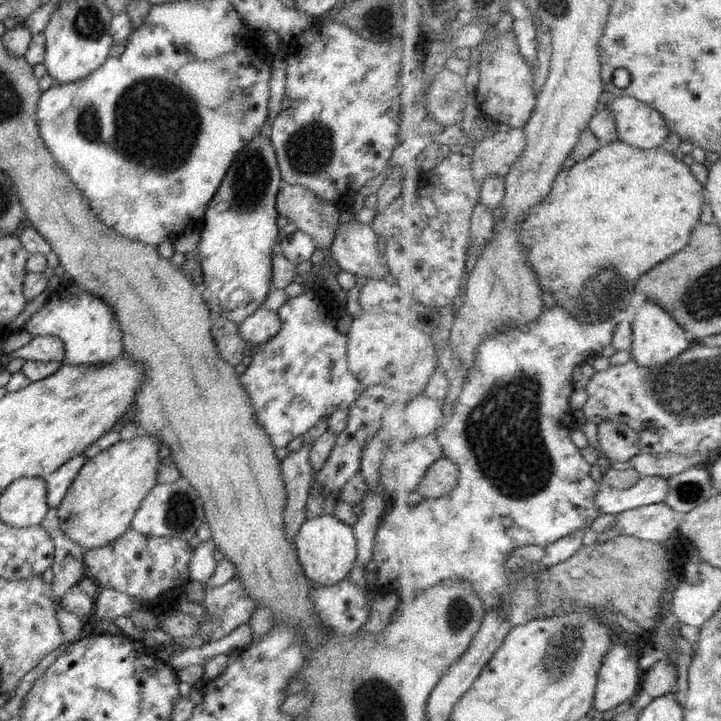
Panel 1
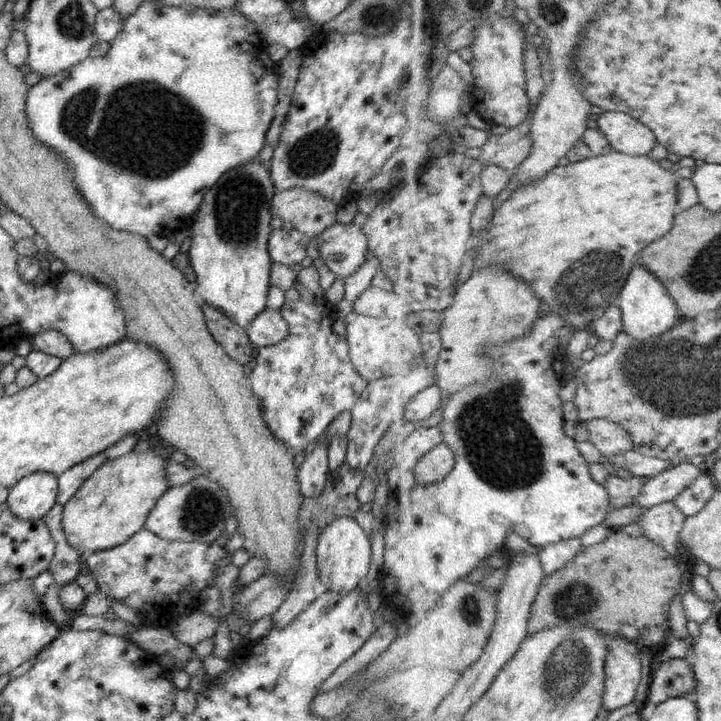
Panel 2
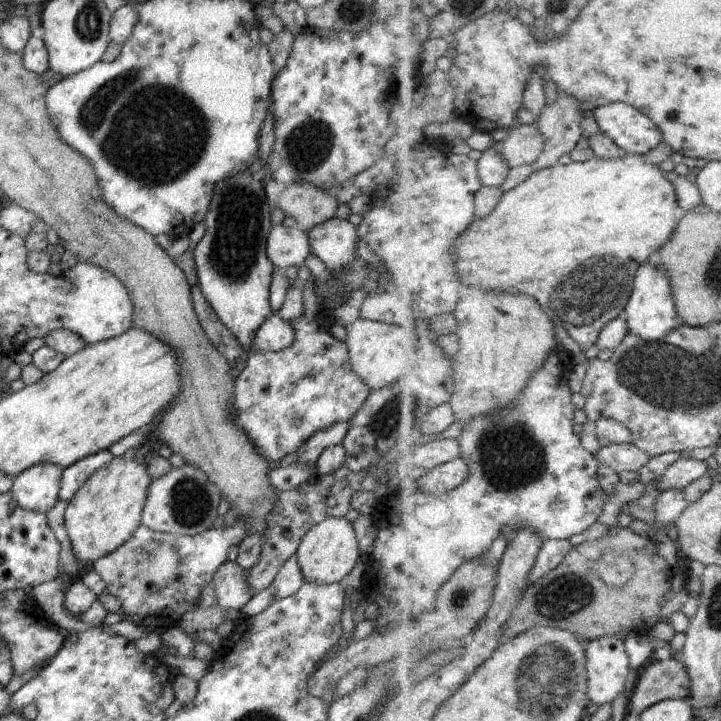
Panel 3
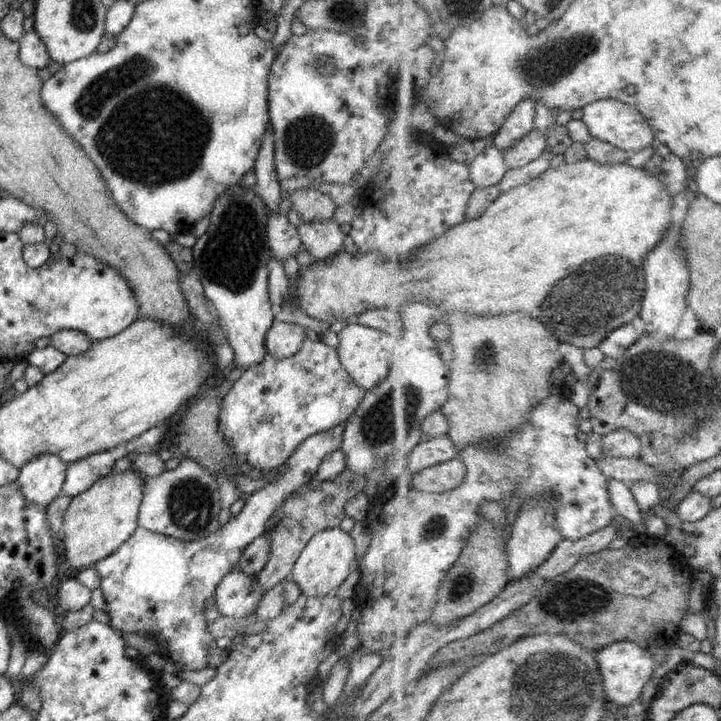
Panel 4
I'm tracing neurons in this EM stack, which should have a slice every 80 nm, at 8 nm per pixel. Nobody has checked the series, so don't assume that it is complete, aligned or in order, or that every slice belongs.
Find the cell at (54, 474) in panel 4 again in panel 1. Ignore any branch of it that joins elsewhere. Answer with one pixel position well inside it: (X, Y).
(24, 503)

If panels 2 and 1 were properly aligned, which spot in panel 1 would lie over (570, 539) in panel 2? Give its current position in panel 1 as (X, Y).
(569, 539)

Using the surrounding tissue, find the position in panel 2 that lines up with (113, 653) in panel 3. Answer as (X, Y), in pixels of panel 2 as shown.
(105, 650)

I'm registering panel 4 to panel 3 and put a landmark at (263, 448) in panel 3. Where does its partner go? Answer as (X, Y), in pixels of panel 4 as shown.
(264, 454)

